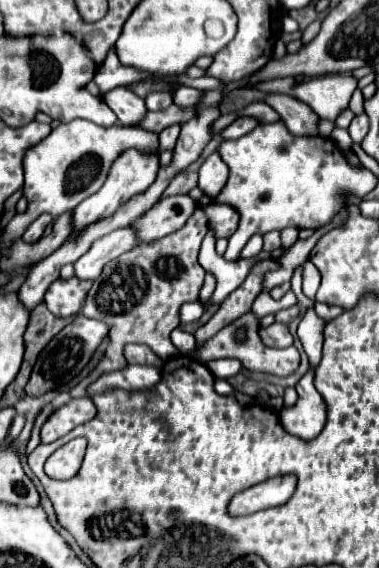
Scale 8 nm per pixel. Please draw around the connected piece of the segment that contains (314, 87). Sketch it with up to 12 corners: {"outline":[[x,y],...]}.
{"outline":[[323,75],[295,85],[277,77],[252,86],[281,91],[335,121],[349,107],[357,79]]}

